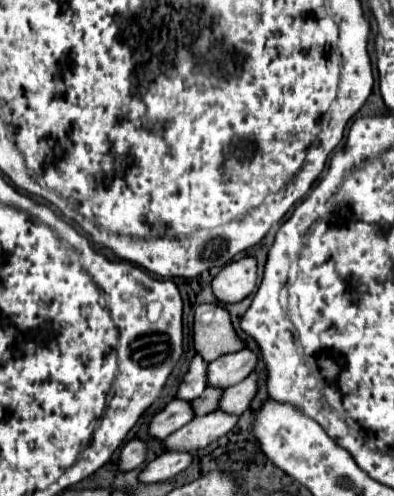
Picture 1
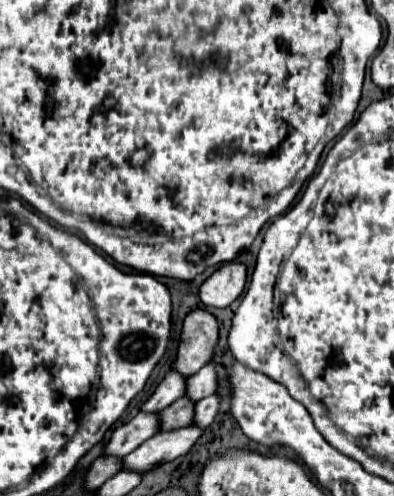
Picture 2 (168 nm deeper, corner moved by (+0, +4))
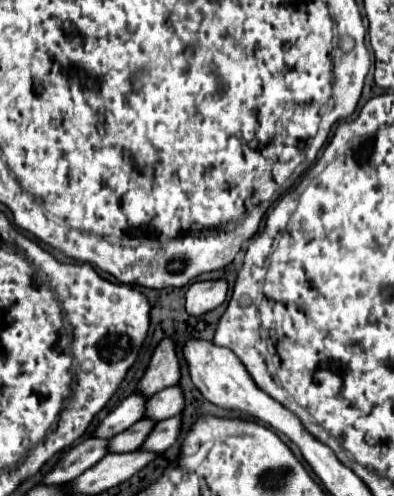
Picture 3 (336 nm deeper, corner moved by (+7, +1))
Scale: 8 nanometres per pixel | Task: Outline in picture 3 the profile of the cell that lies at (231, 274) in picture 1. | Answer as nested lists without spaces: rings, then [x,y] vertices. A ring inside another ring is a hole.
[[[206,280],[194,282],[186,292],[186,312],[190,316],[202,316],[214,308],[218,308],[228,294],[226,280]]]

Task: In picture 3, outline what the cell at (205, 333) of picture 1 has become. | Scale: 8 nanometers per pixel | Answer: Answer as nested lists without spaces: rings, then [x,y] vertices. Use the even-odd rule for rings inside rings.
[[[164,338],[156,346],[150,366],[138,384],[138,390],[144,396],[152,396],[178,382],[180,382],[180,362],[176,354],[176,342],[172,338]]]

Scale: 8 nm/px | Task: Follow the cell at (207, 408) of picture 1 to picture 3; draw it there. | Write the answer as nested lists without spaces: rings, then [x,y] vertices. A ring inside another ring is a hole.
[[[142,418],[140,422],[136,422],[134,426],[130,426],[128,430],[116,434],[114,438],[110,438],[110,450],[112,452],[130,452],[136,450],[138,446],[144,444],[144,440],[150,436],[150,432],[154,430],[158,422],[152,422],[150,418]]]

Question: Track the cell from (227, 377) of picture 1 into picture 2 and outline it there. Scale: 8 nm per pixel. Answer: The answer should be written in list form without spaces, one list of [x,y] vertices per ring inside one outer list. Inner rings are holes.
[[[209,363],[195,375],[187,377],[185,381],[185,397],[189,397],[193,403],[201,401],[203,397],[209,397],[215,393],[215,367]]]

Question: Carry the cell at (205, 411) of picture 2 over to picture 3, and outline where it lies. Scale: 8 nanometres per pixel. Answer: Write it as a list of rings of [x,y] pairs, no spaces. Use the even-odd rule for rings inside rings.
[[[172,416],[170,420],[158,422],[158,426],[152,430],[152,434],[148,436],[148,440],[142,444],[144,448],[152,448],[156,452],[164,452],[168,450],[172,444],[176,444],[178,436],[182,432],[182,416]]]

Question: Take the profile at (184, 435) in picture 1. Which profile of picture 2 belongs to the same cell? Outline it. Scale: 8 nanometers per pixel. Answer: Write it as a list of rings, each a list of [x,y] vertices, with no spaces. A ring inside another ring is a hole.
[[[193,425],[175,431],[155,433],[151,439],[147,439],[143,445],[139,445],[135,451],[131,451],[127,457],[121,459],[123,471],[145,473],[155,465],[173,461],[185,455],[193,447],[193,443],[201,437],[201,433],[203,431]]]

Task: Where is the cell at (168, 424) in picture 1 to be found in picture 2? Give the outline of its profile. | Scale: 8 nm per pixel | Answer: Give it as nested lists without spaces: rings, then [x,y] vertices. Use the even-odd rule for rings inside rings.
[[[139,413],[129,423],[123,423],[113,431],[109,443],[103,447],[103,455],[125,457],[155,433],[157,433],[157,413]]]

